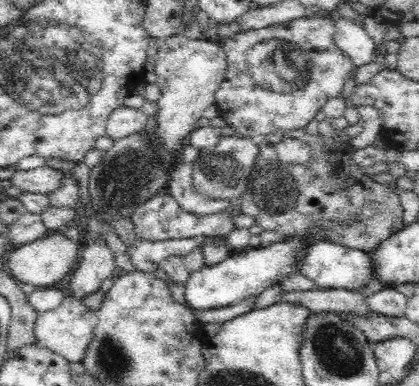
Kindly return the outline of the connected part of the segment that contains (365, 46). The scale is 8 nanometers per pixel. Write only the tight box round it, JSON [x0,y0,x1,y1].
[334,16,377,67]

